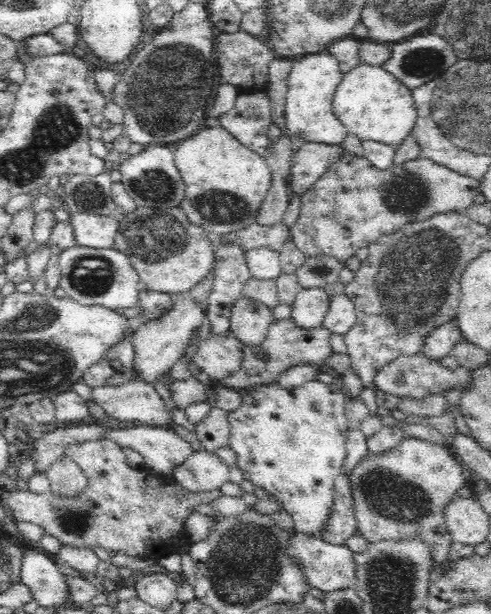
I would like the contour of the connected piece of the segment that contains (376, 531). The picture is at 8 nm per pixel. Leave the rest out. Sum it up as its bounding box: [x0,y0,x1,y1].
[350,438,467,571]

